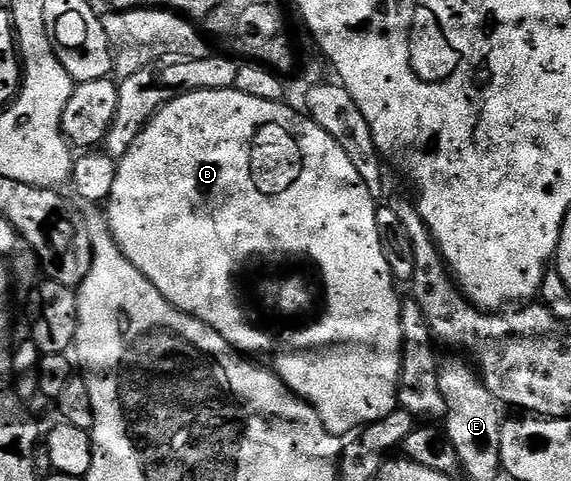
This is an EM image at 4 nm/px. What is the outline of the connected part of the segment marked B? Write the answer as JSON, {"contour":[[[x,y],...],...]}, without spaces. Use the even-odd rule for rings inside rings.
{"contour":[[[201,90],[200,92],[188,92],[176,100],[172,100],[151,122],[142,129],[140,136],[134,138],[132,148],[123,158],[117,159],[118,171],[116,181],[112,183],[112,192],[105,207],[108,229],[113,235],[124,256],[132,260],[136,268],[151,284],[180,312],[200,320],[211,326],[228,344],[235,350],[242,346],[270,346],[275,342],[278,346],[338,346],[338,350],[330,350],[330,358],[322,358],[322,362],[298,362],[306,374],[298,374],[298,378],[290,378],[286,374],[283,384],[292,391],[297,398],[303,398],[305,402],[318,413],[324,428],[328,428],[330,434],[339,436],[349,435],[351,432],[361,431],[374,422],[384,420],[393,410],[399,409],[398,404],[398,377],[402,371],[402,329],[400,328],[400,316],[402,315],[403,299],[398,298],[394,274],[386,259],[386,253],[382,247],[380,228],[376,224],[378,206],[368,192],[368,184],[360,180],[360,172],[356,172],[352,160],[348,160],[348,152],[320,128],[301,109],[293,110],[286,106],[285,101],[273,102],[272,100],[256,100],[256,96],[244,96],[239,90]],[[269,254],[299,254],[299,256],[312,256],[319,268],[323,269],[326,282],[330,286],[330,314],[324,314],[322,318],[311,321],[303,330],[298,330],[289,336],[275,337],[258,326],[253,326],[246,319],[238,298],[234,295],[234,273],[245,264],[249,258],[266,258]]]}

